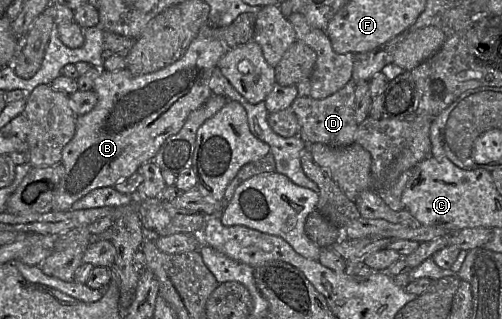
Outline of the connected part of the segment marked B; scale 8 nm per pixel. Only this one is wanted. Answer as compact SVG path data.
M198 35L177 61L158 71L136 76L128 68L103 70L94 81L96 105L88 113L77 117L75 134L63 148L61 163L65 172L53 197L52 211L70 211L72 205L89 192L114 187L143 164L153 160L166 139L178 133L189 114L210 98L212 92L209 80L212 71L228 49L212 37Z

